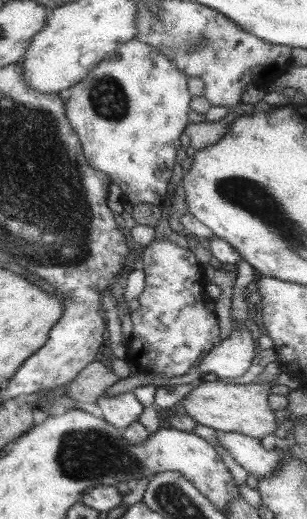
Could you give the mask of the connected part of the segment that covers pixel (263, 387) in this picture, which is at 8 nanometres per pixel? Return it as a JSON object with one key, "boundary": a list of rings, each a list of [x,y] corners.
{"boundary":[[[209,379],[192,387],[181,399],[182,412],[189,415],[196,423],[211,427],[216,432],[236,432],[245,436],[261,439],[276,426],[273,411],[268,407],[270,384],[230,384]]]}

